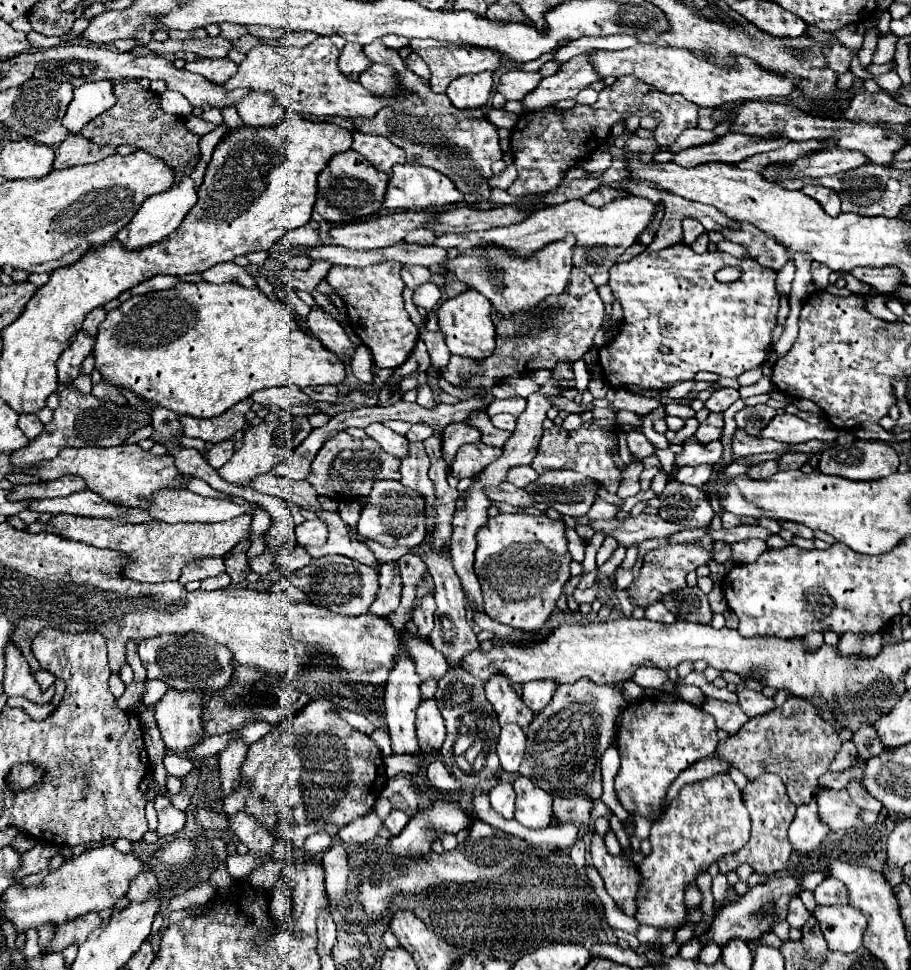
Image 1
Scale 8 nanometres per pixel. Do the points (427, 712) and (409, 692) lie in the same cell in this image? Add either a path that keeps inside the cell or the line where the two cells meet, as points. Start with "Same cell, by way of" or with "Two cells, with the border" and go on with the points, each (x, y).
Two cells, with the border (421, 754), (416, 737), (415, 720), (417, 708), (419, 707), (419, 704), (422, 701)

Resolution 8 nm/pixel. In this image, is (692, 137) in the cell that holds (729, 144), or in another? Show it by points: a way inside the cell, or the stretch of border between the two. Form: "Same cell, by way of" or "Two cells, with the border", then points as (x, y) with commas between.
Two cells, with the border (675, 154), (685, 151), (687, 150), (687, 148), (701, 147), (703, 146), (703, 144), (716, 143), (716, 141), (720, 139), (720, 137)

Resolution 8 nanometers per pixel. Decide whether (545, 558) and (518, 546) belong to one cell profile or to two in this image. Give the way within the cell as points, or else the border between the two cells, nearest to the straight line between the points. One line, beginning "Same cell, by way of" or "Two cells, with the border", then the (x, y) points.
Same cell, by way of (546, 557)

